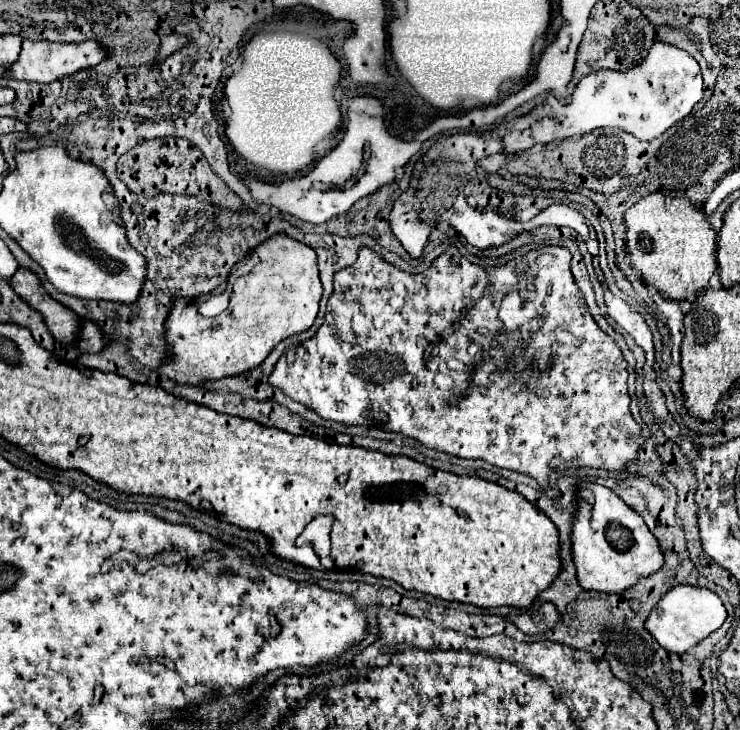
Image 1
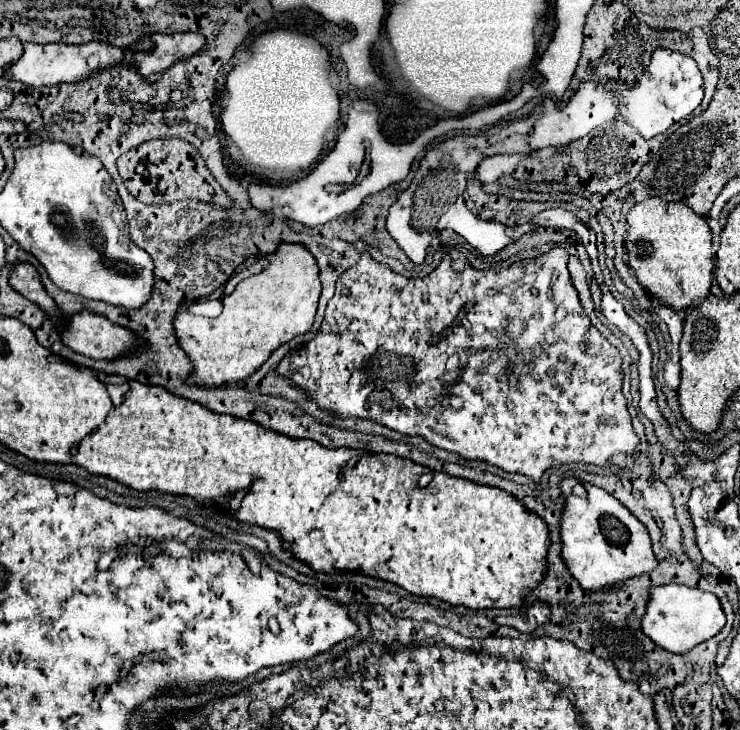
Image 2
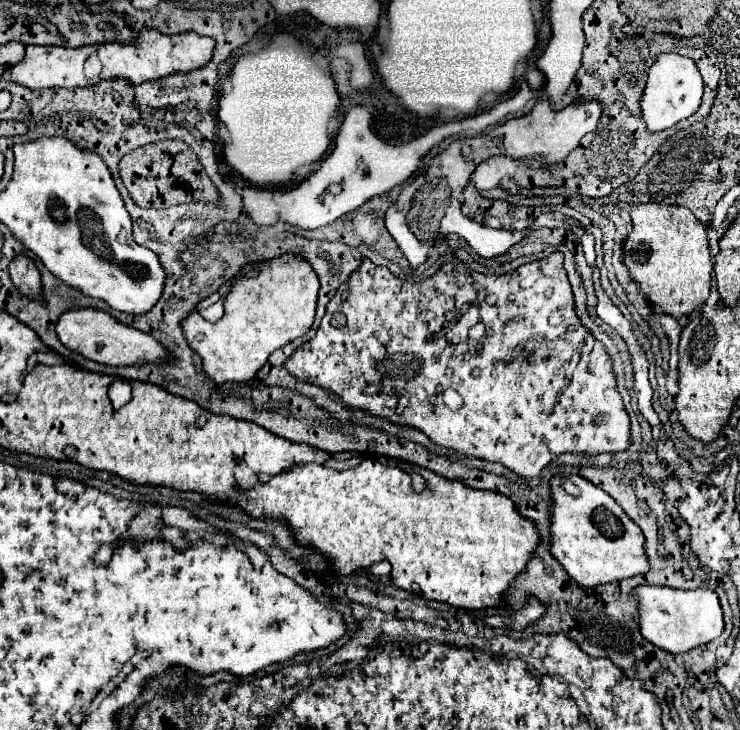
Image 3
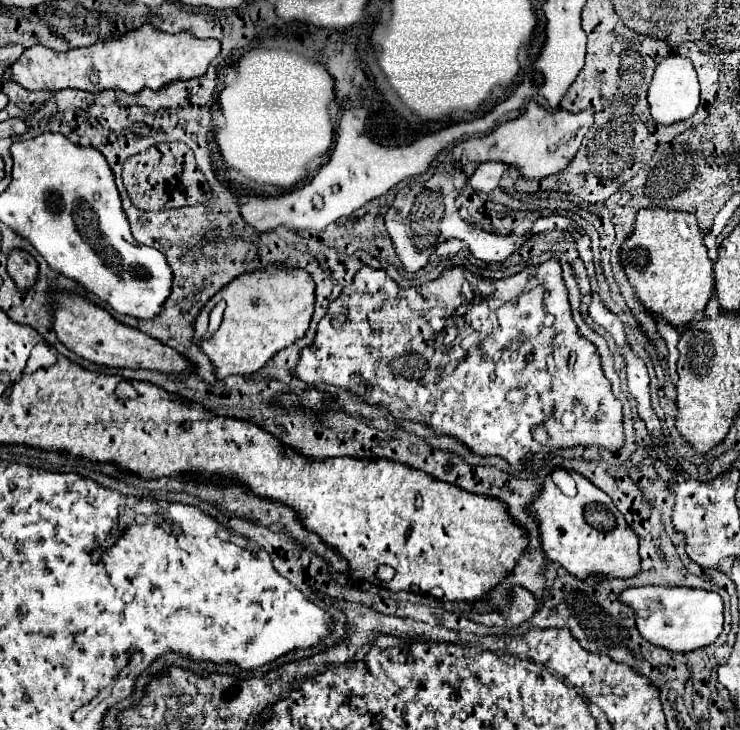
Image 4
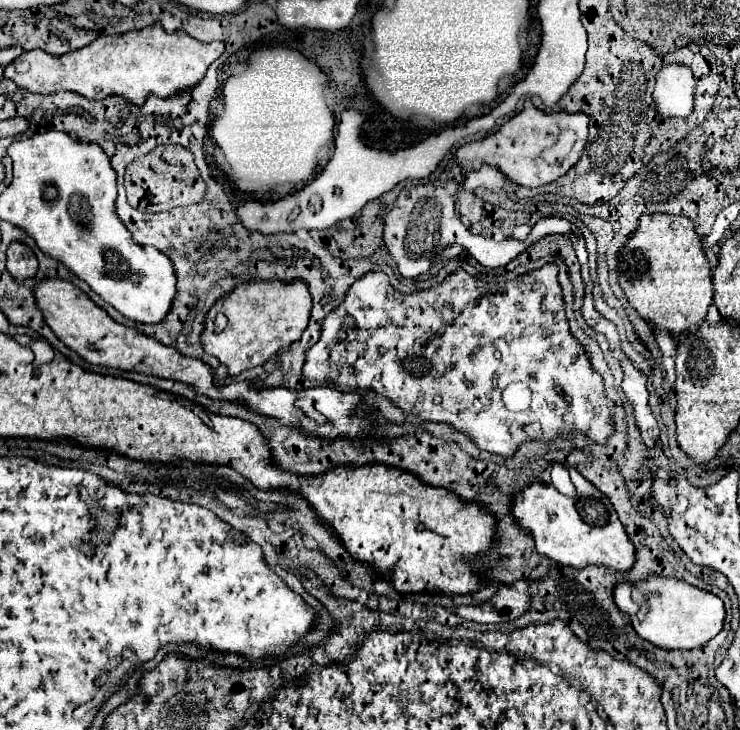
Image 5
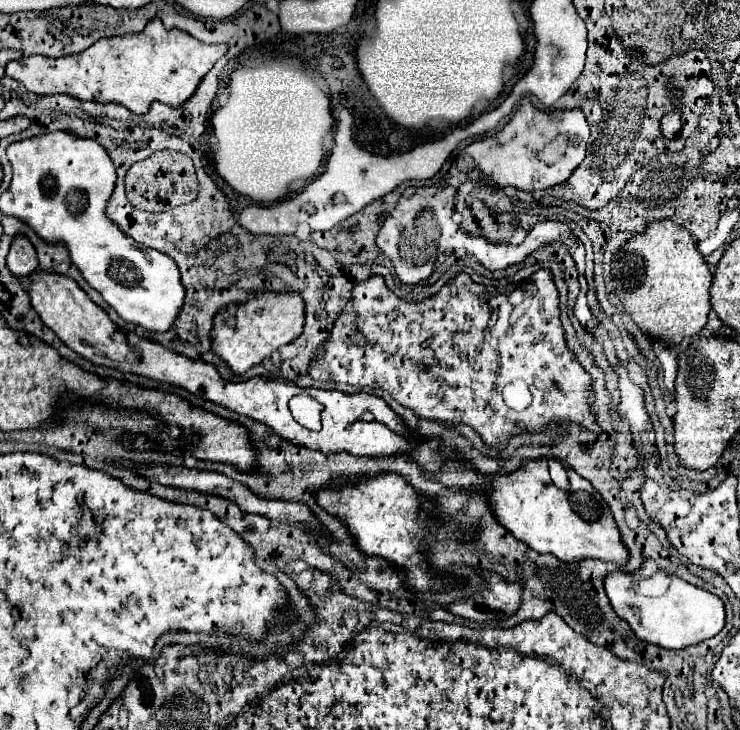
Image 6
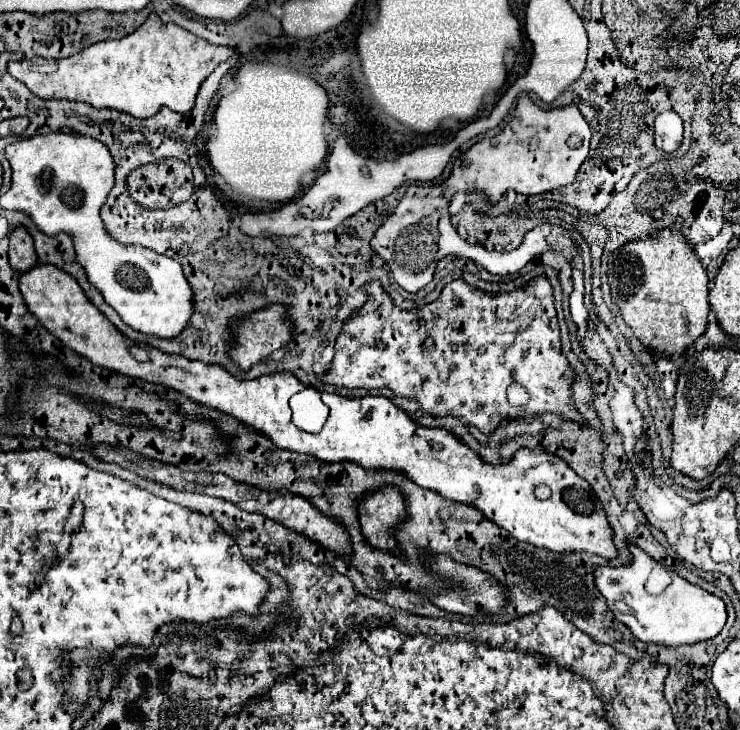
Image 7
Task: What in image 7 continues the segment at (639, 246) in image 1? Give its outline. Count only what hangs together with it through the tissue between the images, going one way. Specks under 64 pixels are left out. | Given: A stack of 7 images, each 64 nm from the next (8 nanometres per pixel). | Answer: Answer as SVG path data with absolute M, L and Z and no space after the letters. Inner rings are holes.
M660 230L658 236L628 242L616 252L616 300L612 302L644 348L662 356L682 354L706 330L708 274L682 234Z

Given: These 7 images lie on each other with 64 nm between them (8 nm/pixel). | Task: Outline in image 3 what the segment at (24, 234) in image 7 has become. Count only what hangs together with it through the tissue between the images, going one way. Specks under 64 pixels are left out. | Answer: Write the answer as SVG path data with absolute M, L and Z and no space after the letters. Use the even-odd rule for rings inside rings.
M20 254L12 260L8 270L10 270L10 278L20 294L30 296L30 298L40 296L40 288L42 288L40 272L38 272L36 264L32 262L32 258L28 258L26 254Z

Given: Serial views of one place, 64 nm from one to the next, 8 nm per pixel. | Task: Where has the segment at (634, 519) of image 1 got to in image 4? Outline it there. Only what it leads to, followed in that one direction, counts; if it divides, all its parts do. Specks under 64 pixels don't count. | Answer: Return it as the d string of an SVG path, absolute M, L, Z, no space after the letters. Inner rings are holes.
M570 472L578 494L574 498L564 496L550 476L544 478L540 494L526 506L528 514L536 518L540 528L540 544L548 560L564 566L578 578L594 574L612 574L616 578L632 578L640 572L638 538L626 524L624 516L612 504L610 496L596 488L590 480L578 472Z

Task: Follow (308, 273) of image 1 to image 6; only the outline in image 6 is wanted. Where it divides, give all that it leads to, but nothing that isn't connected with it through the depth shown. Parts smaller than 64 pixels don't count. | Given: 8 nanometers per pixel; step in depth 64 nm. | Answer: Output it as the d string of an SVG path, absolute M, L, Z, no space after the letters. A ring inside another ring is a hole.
M260 294L254 300L236 306L236 328L230 328L224 324L224 318L230 316L230 312L222 312L214 318L214 352L236 372L244 374L248 368L260 364L266 356L270 356L274 350L278 350L284 344L290 344L294 338L302 334L304 326L304 302L300 294Z

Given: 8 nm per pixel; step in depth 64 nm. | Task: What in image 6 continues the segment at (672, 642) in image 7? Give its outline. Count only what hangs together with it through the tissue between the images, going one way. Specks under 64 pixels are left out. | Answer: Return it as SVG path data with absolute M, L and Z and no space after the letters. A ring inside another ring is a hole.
M646 558L636 572L610 572L604 578L604 592L614 612L628 622L634 634L660 648L688 648L716 636L724 628L724 602L716 594L688 584L676 574L662 572L650 558Z

